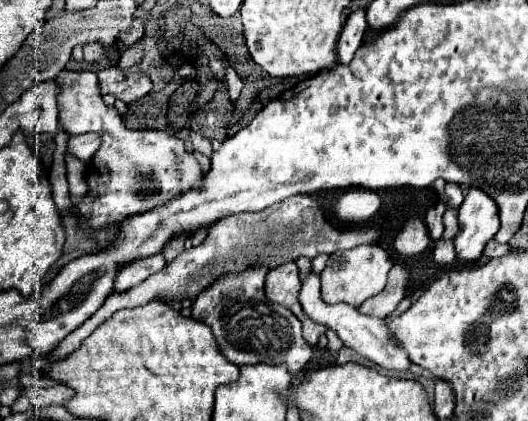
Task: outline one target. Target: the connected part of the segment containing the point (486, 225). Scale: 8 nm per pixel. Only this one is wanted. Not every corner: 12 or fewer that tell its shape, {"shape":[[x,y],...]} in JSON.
{"shape":[[471,188],[453,238],[459,262],[481,258],[499,230],[493,198]]}

